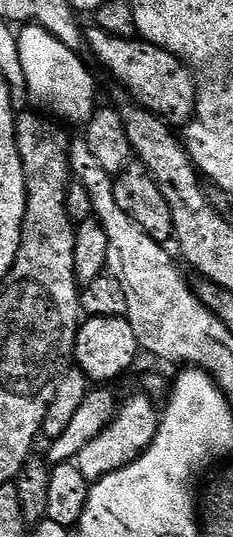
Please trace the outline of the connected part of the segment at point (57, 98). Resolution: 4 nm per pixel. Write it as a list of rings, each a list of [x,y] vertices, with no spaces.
[[[35,23],[25,24],[17,32],[16,38],[22,71],[26,71],[29,102],[47,111],[57,122],[67,123],[69,126],[87,126],[89,119],[96,113],[98,102],[96,81],[92,78],[91,71],[84,66],[81,54],[66,47],[66,43],[62,43],[57,37],[50,35],[50,31]]]

